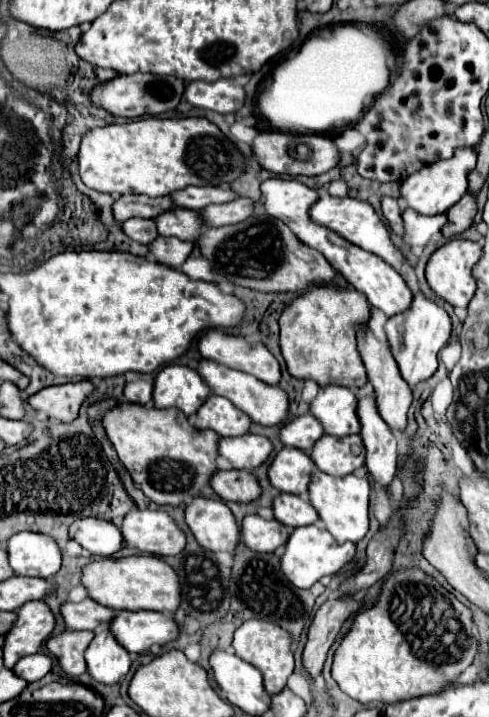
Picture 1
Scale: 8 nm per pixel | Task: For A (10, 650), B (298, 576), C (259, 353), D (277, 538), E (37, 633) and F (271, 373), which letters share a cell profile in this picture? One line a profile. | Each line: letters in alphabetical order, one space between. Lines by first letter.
A E
B
C F
D

